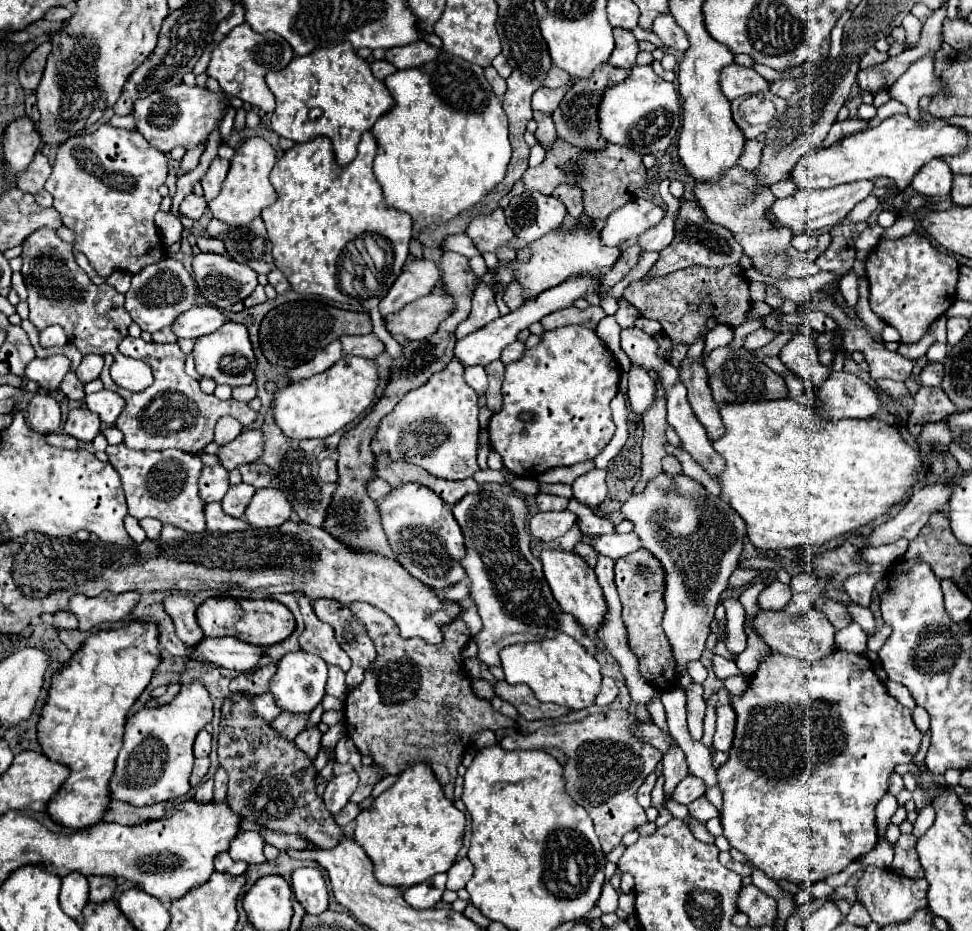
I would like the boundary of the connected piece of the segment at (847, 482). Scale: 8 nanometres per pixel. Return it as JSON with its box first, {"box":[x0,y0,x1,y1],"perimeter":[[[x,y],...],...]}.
{"box":[712,398,928,550],"perimeter":[[[780,398],[780,400],[760,400],[760,402],[728,402],[720,406],[720,416],[724,422],[724,436],[712,442],[712,448],[724,458],[726,468],[724,472],[718,476],[720,482],[720,490],[722,494],[728,498],[728,504],[742,516],[742,520],[746,522],[746,534],[750,538],[750,542],[756,548],[762,550],[778,550],[778,548],[794,548],[794,546],[802,546],[802,544],[812,544],[812,546],[820,546],[832,538],[838,538],[840,534],[852,532],[872,520],[876,520],[878,516],[882,516],[892,504],[896,504],[898,500],[904,498],[904,494],[908,494],[916,484],[924,484],[926,476],[928,476],[928,466],[922,462],[920,452],[906,444],[898,430],[894,426],[888,426],[882,420],[842,420],[842,422],[822,422],[818,416],[814,416],[814,412],[800,402],[794,402],[792,398]]]}

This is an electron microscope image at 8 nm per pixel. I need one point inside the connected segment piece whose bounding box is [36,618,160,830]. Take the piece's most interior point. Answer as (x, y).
(82, 723)

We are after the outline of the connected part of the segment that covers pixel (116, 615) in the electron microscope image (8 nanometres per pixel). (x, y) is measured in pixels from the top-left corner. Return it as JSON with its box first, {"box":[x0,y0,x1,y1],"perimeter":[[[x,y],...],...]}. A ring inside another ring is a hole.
{"box":[70,590,138,630],"perimeter":[[[104,590],[94,598],[78,594],[70,598],[70,612],[78,618],[78,630],[90,630],[102,622],[126,620],[126,616],[130,616],[132,608],[136,606],[138,598],[138,592],[110,594],[110,590]]]}

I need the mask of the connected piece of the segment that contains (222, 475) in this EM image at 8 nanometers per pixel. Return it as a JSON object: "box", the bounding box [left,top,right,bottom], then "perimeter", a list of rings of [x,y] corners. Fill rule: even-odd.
{"box":[198,464,230,502],"perimeter":[[[220,464],[216,466],[204,466],[200,480],[198,480],[198,488],[200,488],[200,498],[204,502],[218,502],[224,498],[224,494],[228,492],[230,484],[228,484],[228,470],[224,470]]]}

